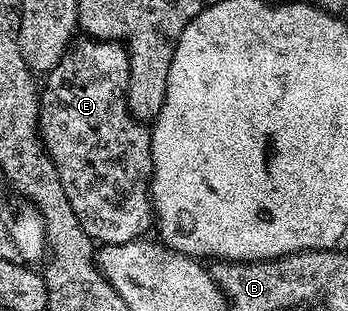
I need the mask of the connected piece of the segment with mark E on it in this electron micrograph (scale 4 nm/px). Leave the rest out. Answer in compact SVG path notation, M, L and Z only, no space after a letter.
M90 37L80 38L68 46L63 55L63 60L46 72L47 88L42 88L39 96L39 138L43 140L43 148L49 153L53 165L57 169L57 177L61 185L65 185L65 197L69 197L69 205L73 205L73 213L77 213L77 221L85 229L85 233L96 244L125 243L138 240L146 236L147 230L153 227L153 208L151 206L151 170L153 169L153 157L151 156L151 127L142 119L135 119L127 104L127 86L129 85L129 57L127 48L121 43L106 39L93 39Z

